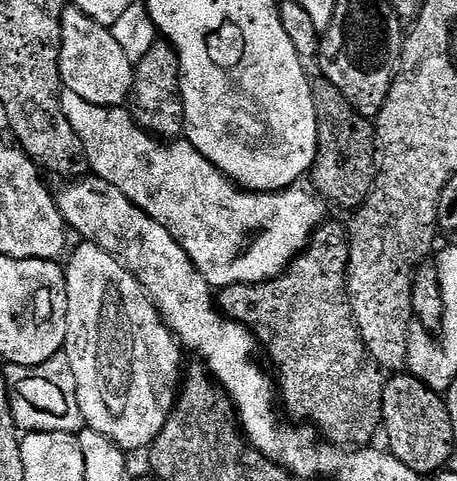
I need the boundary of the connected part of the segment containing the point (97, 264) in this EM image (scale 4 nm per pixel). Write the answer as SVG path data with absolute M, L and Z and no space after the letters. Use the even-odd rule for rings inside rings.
M80 243L72 262L67 262L66 276L69 290L74 291L76 377L80 380L80 401L84 404L87 428L102 434L107 441L113 441L125 451L147 450L164 430L176 407L178 390L182 385L182 346L143 283L118 258L111 257L99 245Z

